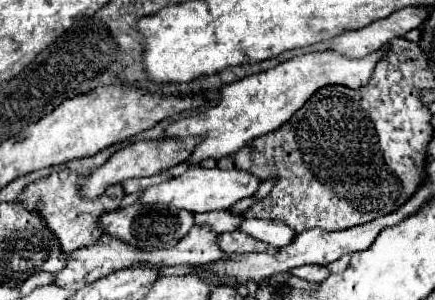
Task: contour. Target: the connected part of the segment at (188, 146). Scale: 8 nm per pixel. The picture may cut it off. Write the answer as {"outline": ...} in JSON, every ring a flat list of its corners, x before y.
{"outline":[[159,138,159,140,147,140,147,142,129,144,129,146,121,148,121,150,117,150,103,166,99,166,89,178,83,180,83,184,79,186,79,196,95,200,105,192,105,188,109,184,119,184,119,182,125,182,129,178,141,178,141,176,159,174,159,172,163,172,163,170,167,170,171,166,177,166,177,164,185,162,189,158,193,146,195,146,195,138,185,138,185,140]]}

